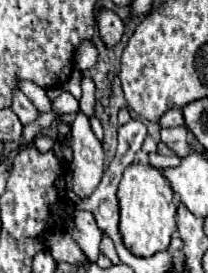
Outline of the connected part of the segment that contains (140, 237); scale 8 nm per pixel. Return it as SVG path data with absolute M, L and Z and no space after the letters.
M134 161L118 185L120 203L120 235L126 249L138 257L152 257L158 251L166 251L170 235L176 229L176 201L166 177L152 165Z

